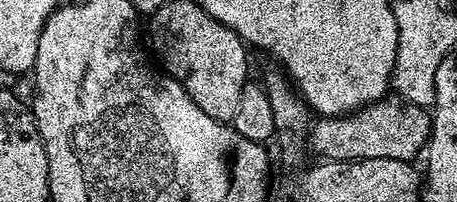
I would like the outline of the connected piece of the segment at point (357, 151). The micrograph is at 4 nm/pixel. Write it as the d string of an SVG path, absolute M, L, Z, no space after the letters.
M399 96L369 102L353 114L343 114L337 118L322 116L317 121L309 131L309 145L313 153L315 150L322 154L318 156L332 162L355 162L357 158L391 158L410 162L425 151L432 129L432 118L427 108L406 102Z

